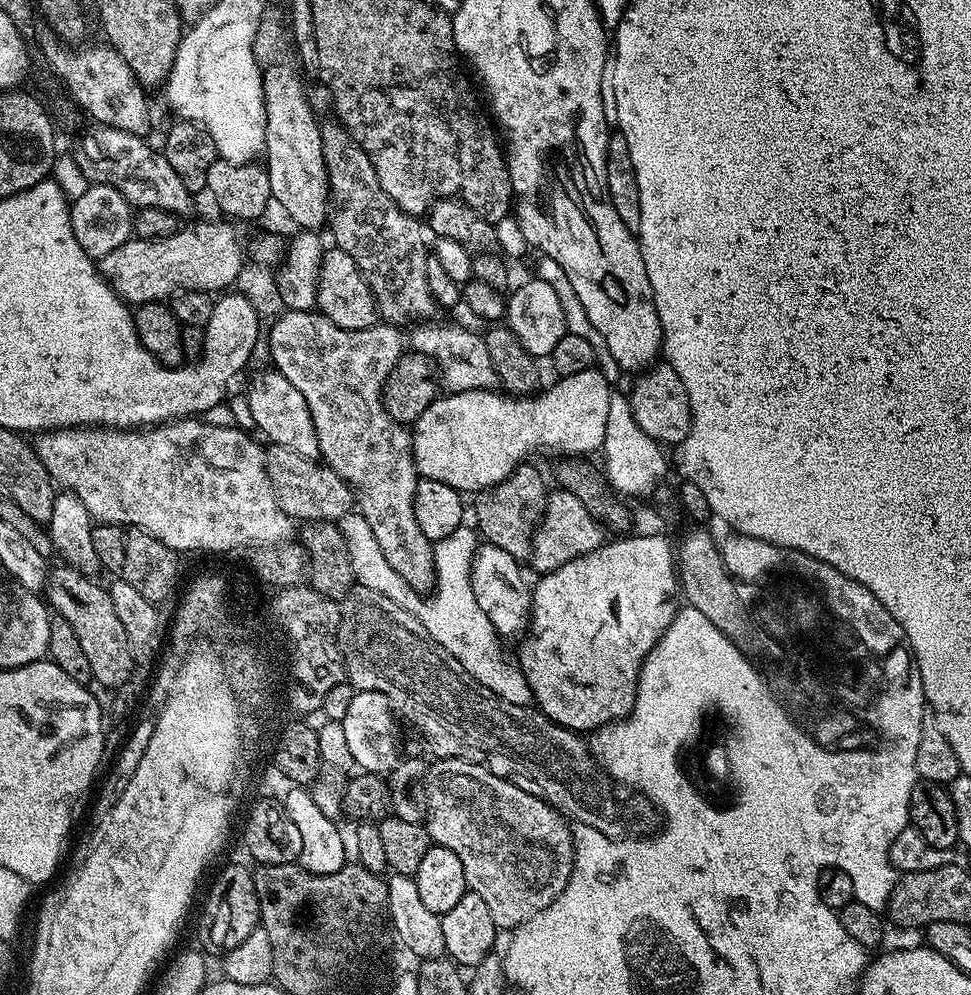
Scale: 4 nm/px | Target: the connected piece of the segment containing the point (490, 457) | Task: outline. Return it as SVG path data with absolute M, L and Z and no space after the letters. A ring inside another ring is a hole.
M560 376L558 382L564 388L572 384L572 405L568 412L568 437L565 440L539 440L536 436L523 436L520 431L536 432L548 424L548 396L544 390L521 398L511 394L499 396L499 391L487 388L471 388L465 392L444 394L437 398L411 425L412 434L412 457L416 463L416 471L423 479L434 482L446 482L455 492L461 494L479 494L485 488L492 488L519 466L525 463L535 452L557 452L560 458L584 458L587 452L599 453L604 446L603 438L596 438L596 432L606 432L606 414L598 412L604 408L604 398L598 398L594 392L592 376Z

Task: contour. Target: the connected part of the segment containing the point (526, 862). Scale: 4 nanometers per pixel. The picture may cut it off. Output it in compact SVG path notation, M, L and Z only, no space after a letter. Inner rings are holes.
M458 758L429 763L422 781L422 799L429 841L446 850L454 850L454 854L462 858L468 891L478 894L478 898L490 906L490 918L494 918L497 929L519 928L534 918L534 914L546 910L546 906L553 904L556 896L566 890L574 866L572 828L545 800L526 794L526 790L498 778L489 768Z

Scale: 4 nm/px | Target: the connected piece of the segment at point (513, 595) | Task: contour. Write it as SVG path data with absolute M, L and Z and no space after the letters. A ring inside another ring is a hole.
M487 542L477 547L472 559L472 572L468 577L474 590L474 598L478 607L482 609L482 614L490 618L497 636L501 638L516 635L519 637L530 624L532 593L529 585L524 585L524 576L520 573L520 568L518 561L506 554L506 550Z

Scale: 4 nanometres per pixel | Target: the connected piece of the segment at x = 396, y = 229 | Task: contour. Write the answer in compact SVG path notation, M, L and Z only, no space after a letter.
M329 118L320 124L322 138L322 158L326 162L328 175L328 194L330 197L330 228L335 247L346 250L350 258L358 266L364 276L364 283L370 286L372 297L376 300L376 310L381 321L397 326L415 325L417 322L428 322L438 312L438 305L430 294L430 286L426 286L426 262L430 255L430 244L424 241L425 229L417 217L404 212L382 190L382 182L378 182L378 174L363 150L357 146L356 139L344 129L344 125L335 118Z

